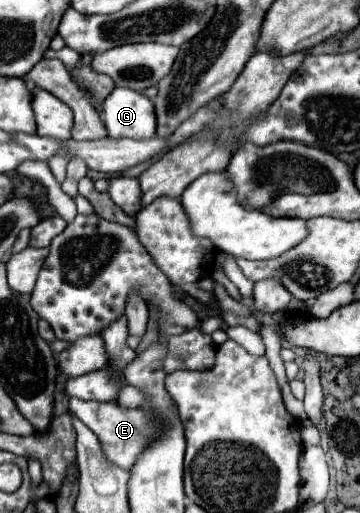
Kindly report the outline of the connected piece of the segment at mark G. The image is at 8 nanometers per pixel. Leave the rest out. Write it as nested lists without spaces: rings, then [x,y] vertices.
[[[114,88],[104,100],[104,126],[110,138],[150,138],[156,134],[152,100],[130,88]]]

